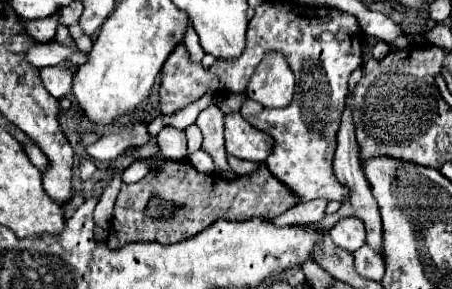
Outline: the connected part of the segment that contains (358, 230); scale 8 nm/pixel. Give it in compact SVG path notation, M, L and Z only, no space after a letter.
M343 218L343 222L337 222L329 234L333 242L347 252L355 252L365 244L365 224L359 218Z

